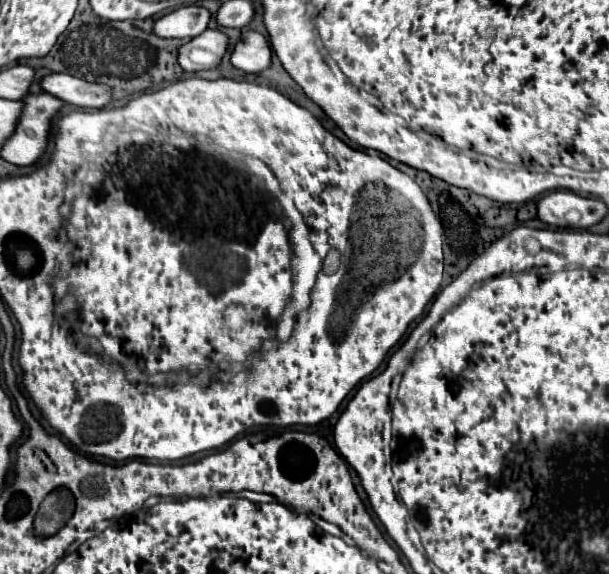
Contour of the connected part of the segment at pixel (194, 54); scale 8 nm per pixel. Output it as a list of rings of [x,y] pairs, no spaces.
[[[204,30],[190,42],[178,48],[178,64],[184,72],[212,70],[226,54],[228,38],[218,30]]]

